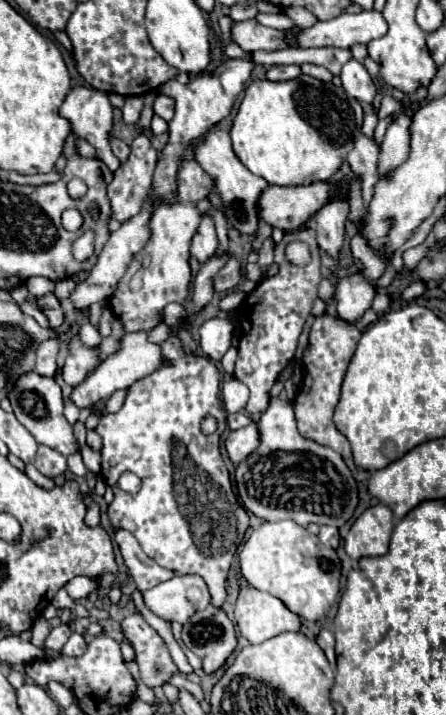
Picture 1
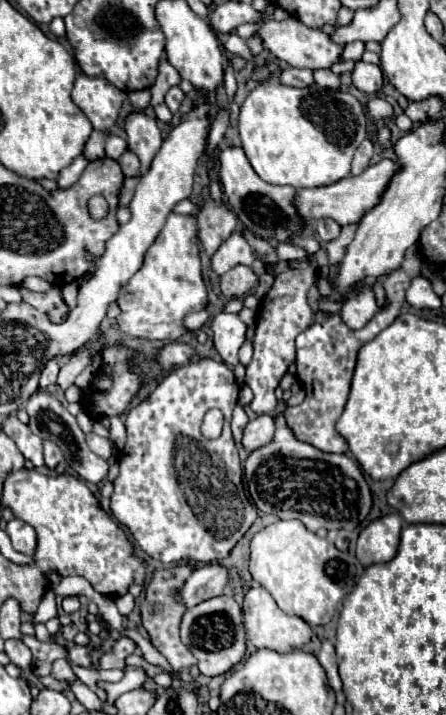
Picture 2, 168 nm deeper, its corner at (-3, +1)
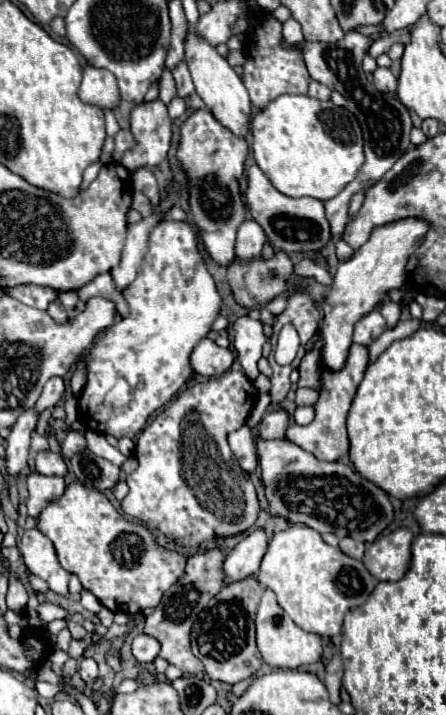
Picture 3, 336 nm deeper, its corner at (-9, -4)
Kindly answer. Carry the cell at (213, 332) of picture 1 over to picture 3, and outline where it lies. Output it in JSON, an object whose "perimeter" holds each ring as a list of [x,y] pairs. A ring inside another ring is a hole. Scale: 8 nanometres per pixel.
{"perimeter":[[[239,317],[233,323],[233,345],[235,345],[235,353],[237,353],[237,361],[241,363],[245,375],[249,379],[257,379],[259,369],[257,369],[257,361],[261,357],[261,349],[263,343],[267,341],[267,337],[263,335],[263,325],[261,321],[255,321],[251,317]]]}

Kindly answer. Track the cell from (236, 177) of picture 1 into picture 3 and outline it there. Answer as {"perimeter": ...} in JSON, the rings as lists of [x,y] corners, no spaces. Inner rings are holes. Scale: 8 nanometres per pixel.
{"perimeter":[[[251,165],[247,169],[245,199],[247,199],[247,207],[253,221],[257,221],[263,227],[273,249],[279,249],[285,253],[291,253],[291,251],[313,253],[313,251],[319,251],[329,241],[329,223],[325,219],[323,203],[313,197],[293,199],[279,193],[257,165]]]}

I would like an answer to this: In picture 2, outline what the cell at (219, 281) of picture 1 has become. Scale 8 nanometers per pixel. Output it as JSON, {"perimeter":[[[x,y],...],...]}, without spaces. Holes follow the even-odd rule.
{"perimeter":[[[235,266],[229,272],[221,274],[221,292],[225,298],[241,298],[251,288],[255,288],[259,282],[259,276],[249,266]]]}

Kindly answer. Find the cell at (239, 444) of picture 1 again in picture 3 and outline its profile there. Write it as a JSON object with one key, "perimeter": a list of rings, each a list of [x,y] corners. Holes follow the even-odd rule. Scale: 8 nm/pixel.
{"perimeter":[[[283,409],[271,411],[269,415],[263,417],[261,425],[259,425],[259,435],[261,439],[269,441],[269,439],[283,439],[285,431],[289,425],[289,415]]]}

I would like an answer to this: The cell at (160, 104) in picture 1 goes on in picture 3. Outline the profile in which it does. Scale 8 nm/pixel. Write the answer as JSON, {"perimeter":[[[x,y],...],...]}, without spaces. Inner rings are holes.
{"perimeter":[[[181,61],[177,65],[177,69],[173,71],[173,77],[175,77],[175,83],[177,83],[177,97],[187,99],[195,91],[195,87],[193,87],[193,81],[191,81],[191,75],[187,71],[185,61]]]}

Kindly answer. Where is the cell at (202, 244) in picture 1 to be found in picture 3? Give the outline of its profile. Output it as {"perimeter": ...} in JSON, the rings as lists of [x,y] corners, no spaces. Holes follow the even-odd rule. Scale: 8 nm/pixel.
{"perimeter":[[[209,109],[195,111],[181,125],[181,145],[177,157],[189,175],[189,205],[193,223],[199,229],[205,249],[223,267],[233,259],[237,227],[245,221],[245,205],[239,195],[239,177],[247,159],[247,143],[223,127]]]}

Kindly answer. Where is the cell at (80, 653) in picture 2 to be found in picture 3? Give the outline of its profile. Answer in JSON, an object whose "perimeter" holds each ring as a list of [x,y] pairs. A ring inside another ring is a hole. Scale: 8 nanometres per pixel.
{"perimeter":[[[83,657],[79,663],[79,675],[85,683],[93,683],[97,679],[97,663],[93,657]]]}

